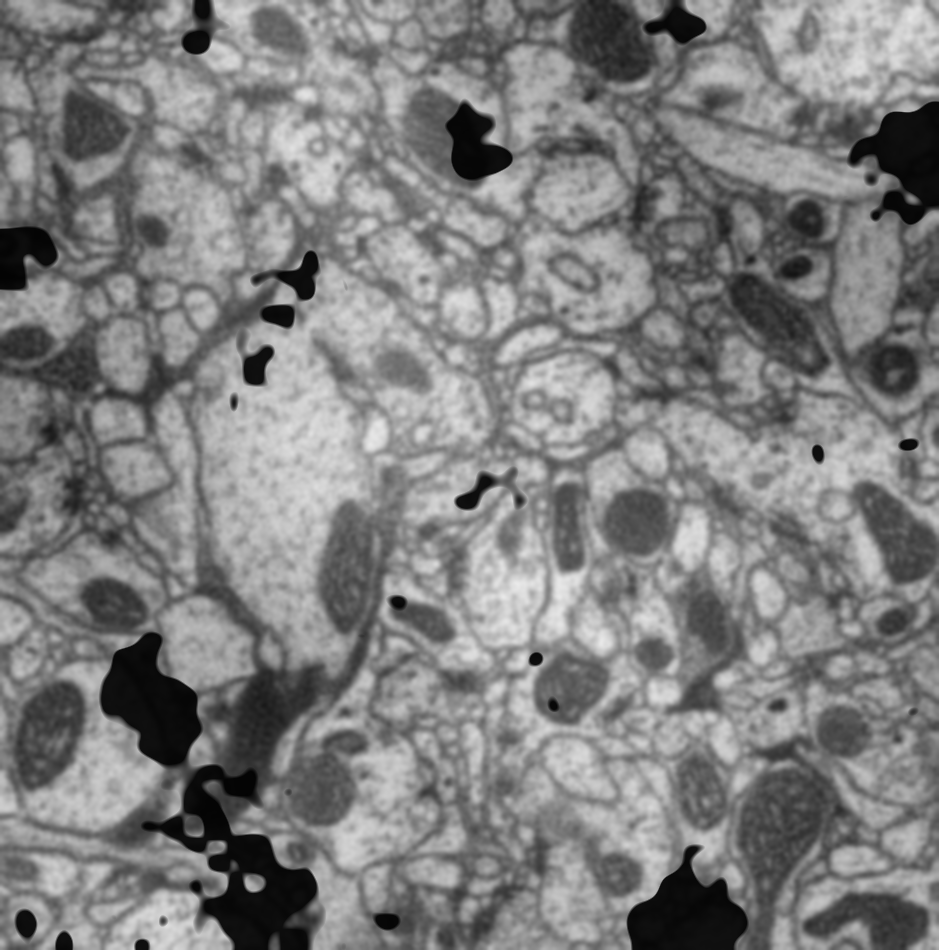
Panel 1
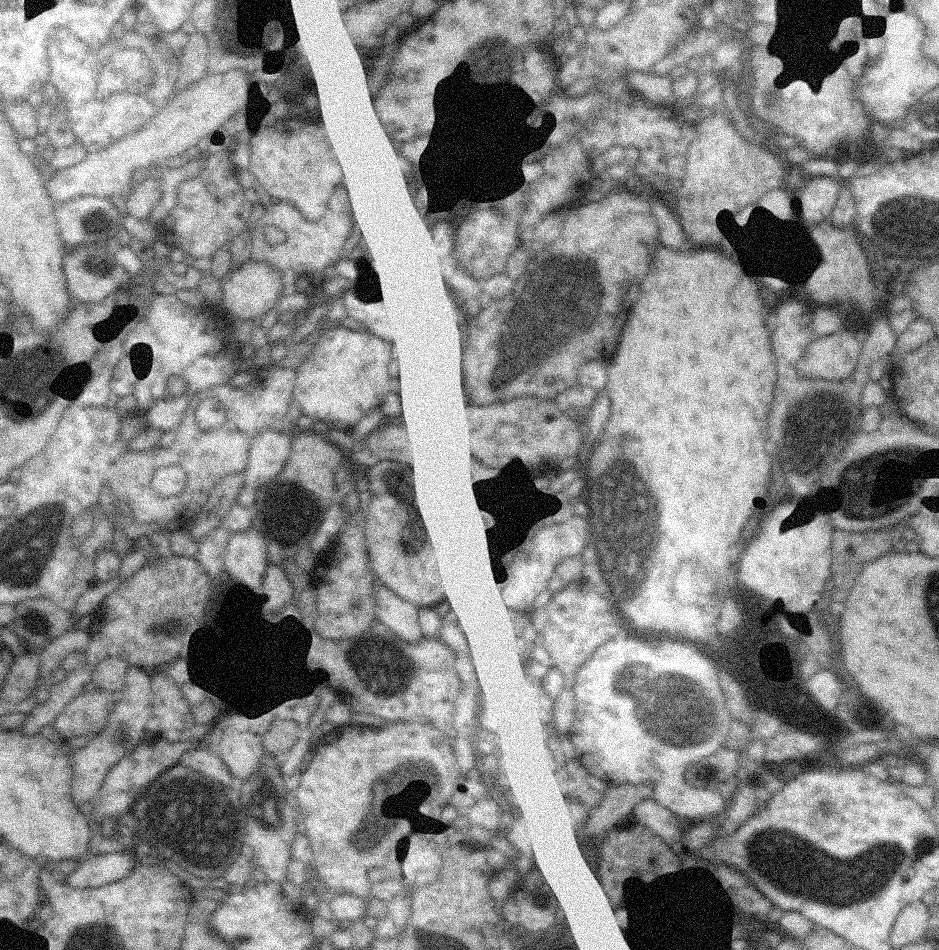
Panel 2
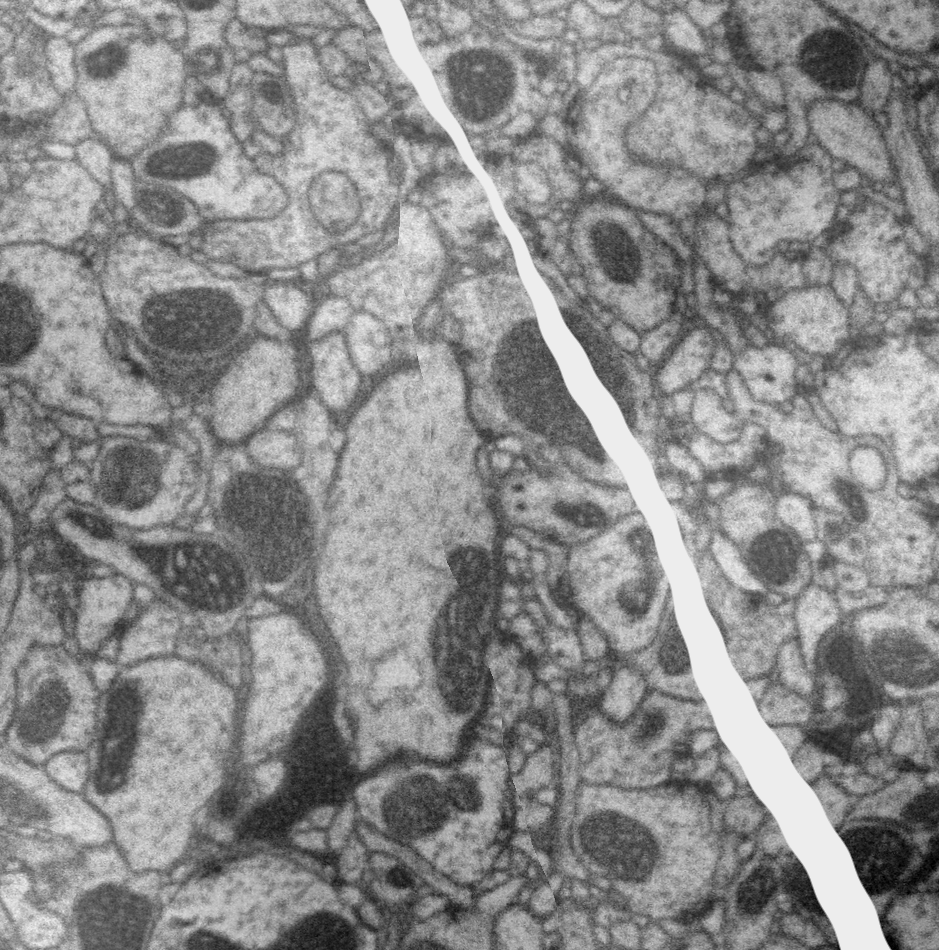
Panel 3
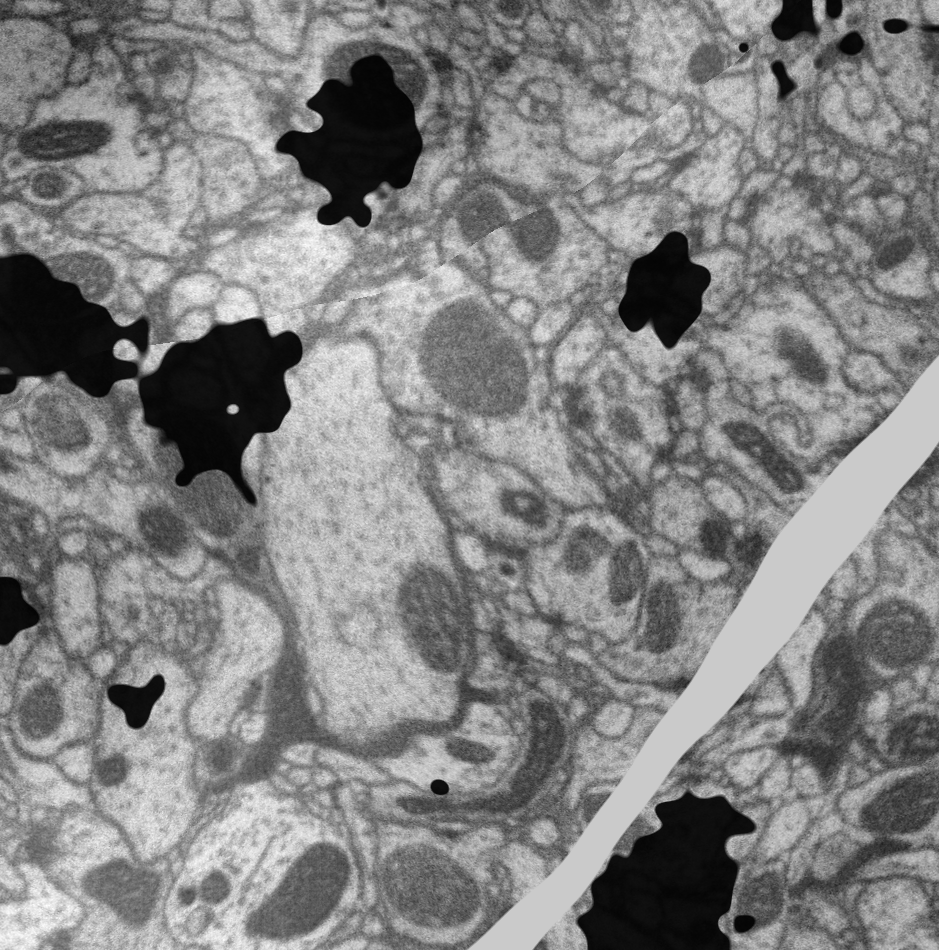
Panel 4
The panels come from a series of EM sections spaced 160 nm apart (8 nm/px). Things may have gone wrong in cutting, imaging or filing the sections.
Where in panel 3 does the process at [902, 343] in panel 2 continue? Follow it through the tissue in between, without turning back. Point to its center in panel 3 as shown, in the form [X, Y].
[35, 313]

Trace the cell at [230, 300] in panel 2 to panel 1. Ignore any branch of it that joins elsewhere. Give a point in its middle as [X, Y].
[665, 331]

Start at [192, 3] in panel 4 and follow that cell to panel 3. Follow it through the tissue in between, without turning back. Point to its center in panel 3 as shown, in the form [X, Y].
[333, 136]

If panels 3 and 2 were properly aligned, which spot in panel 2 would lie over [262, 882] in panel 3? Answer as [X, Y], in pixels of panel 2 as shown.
[838, 785]

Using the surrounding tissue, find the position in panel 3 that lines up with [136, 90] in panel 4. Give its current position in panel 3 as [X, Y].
[243, 106]

